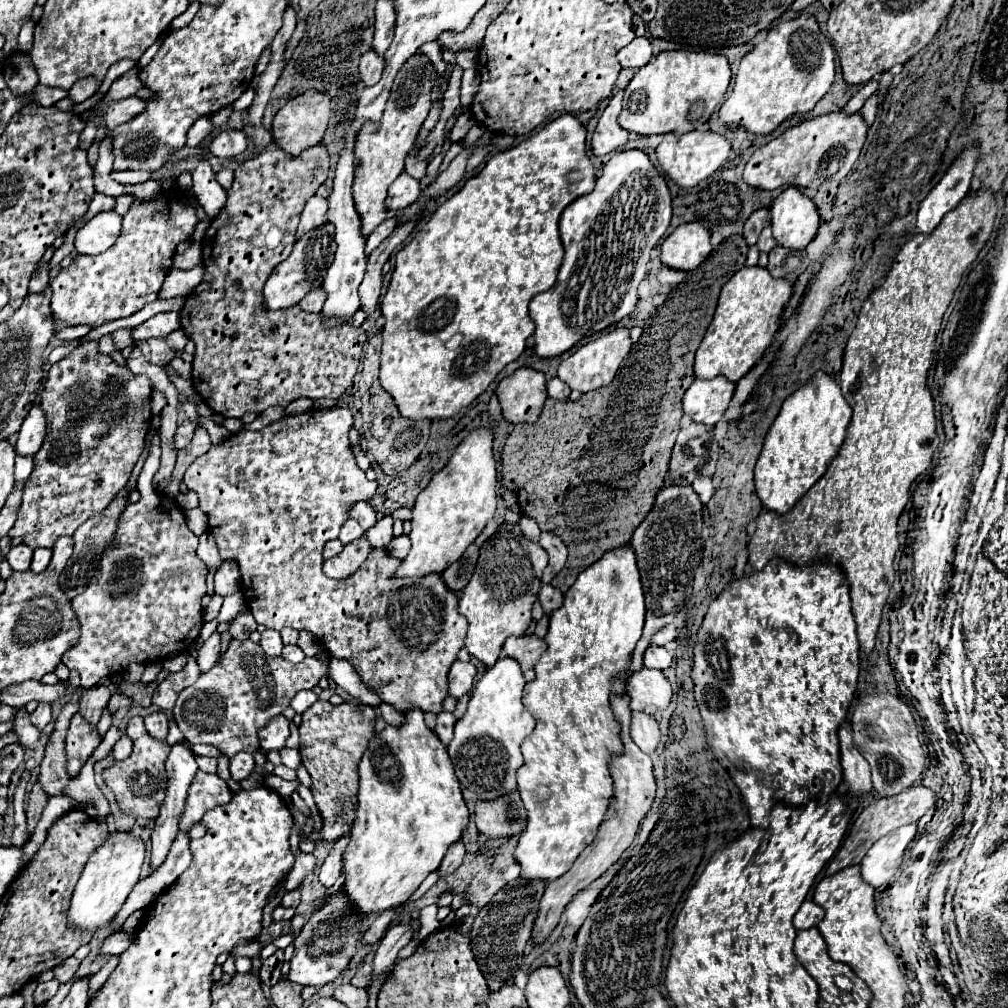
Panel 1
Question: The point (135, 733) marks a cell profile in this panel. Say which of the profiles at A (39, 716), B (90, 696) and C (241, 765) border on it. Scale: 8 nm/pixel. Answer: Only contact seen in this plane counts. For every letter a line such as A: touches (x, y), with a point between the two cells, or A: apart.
A: apart
B: apart
C: apart

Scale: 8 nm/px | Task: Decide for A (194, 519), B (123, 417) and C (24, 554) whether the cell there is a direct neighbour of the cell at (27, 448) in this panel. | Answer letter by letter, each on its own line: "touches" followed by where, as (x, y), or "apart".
A: apart
B: touches (45, 429)
C: apart

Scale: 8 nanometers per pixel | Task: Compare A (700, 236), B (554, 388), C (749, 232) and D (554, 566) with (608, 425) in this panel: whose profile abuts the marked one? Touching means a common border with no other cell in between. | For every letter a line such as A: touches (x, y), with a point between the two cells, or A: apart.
A: touches (702, 262)
B: touches (556, 399)
C: touches (745, 239)
D: touches (557, 535)

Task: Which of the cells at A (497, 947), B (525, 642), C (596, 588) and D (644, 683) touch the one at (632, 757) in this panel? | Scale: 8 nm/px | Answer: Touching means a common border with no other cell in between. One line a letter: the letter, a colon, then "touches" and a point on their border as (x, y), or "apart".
A: touches (537, 912)
B: apart
C: touches (611, 779)
D: touches (629, 700)

